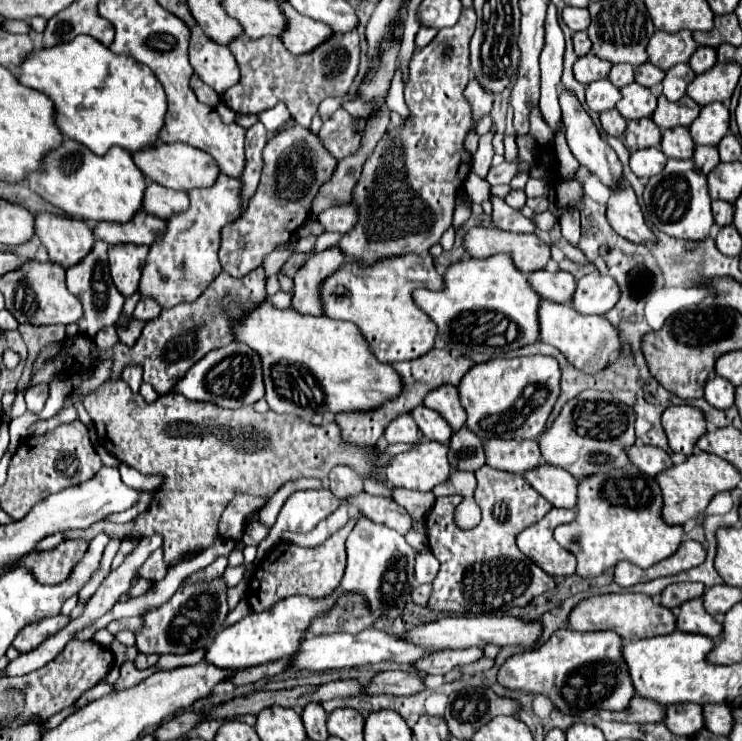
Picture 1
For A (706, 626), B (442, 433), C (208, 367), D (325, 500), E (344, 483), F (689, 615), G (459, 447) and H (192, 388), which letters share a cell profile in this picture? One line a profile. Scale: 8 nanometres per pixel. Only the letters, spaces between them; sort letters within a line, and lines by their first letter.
A F
B
C H
D
E
G

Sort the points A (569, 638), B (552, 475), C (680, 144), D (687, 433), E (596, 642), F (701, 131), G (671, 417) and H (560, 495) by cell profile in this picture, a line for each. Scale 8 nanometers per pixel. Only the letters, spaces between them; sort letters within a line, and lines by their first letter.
A E
B H
C
D G
F

